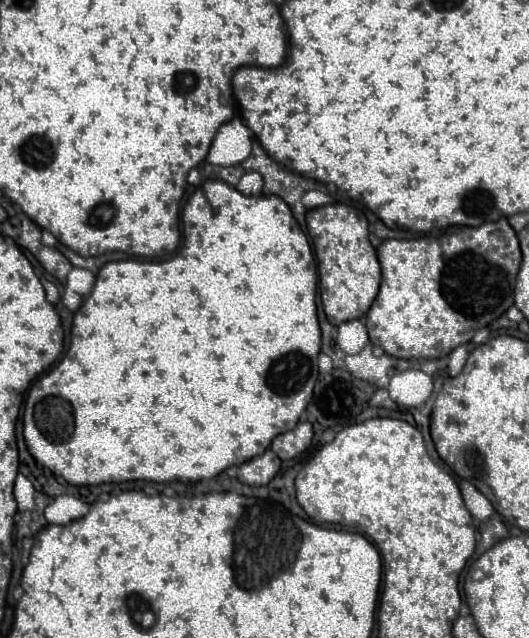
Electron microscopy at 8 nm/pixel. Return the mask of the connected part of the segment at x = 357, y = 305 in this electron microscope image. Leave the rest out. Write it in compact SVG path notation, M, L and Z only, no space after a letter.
M327 204L313 208L307 214L307 232L319 262L319 292L331 324L365 316L381 284L379 260L375 256L375 248L369 242L369 222L365 214L359 214L359 210L347 204Z

